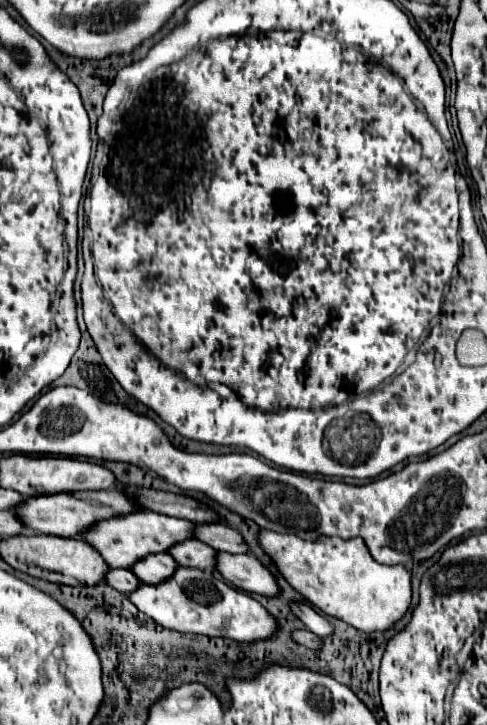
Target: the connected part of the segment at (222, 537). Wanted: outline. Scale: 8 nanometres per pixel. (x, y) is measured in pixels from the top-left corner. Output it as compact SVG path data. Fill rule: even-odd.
M203 523L197 527L197 539L203 543L209 543L217 551L225 553L249 553L249 547L245 545L245 539L241 533L229 525L223 523Z

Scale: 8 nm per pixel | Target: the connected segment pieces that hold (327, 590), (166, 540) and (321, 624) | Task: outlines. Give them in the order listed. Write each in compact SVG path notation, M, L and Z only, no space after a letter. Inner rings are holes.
M273 531L259 533L261 547L275 559L283 577L305 599L317 605L323 613L337 617L359 631L387 631L401 621L411 605L411 573L403 567L385 567L369 559L363 539L331 539L321 537L315 543L297 535L281 535Z
M141 511L141 513L133 513L129 517L101 521L95 527L91 527L91 531L85 531L85 535L81 535L81 537L87 543L93 543L97 547L97 551L101 551L103 559L113 569L129 569L137 561L145 559L147 555L167 553L173 545L193 539L195 537L193 529L195 529L193 523L189 523L187 519L177 519L177 517L169 517L169 515L161 515L161 513L153 513L153 511Z
M293 603L293 611L305 623L305 627L309 631L313 631L315 635L319 635L319 637L331 637L333 635L333 625L325 617L321 617L319 613L315 613L309 605Z

